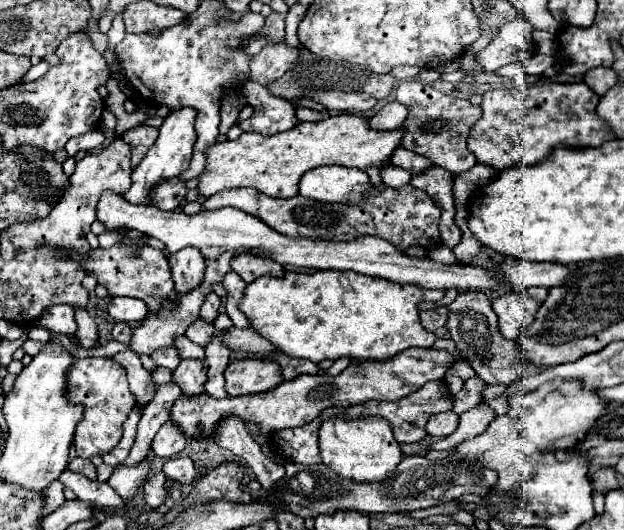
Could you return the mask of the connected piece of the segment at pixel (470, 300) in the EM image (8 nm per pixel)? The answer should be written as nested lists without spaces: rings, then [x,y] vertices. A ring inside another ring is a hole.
[[[459,292],[457,298],[447,308],[449,308],[449,318],[445,326],[451,332],[457,352],[463,356],[465,362],[469,362],[469,366],[477,372],[477,376],[487,384],[511,386],[521,376],[539,374],[545,370],[541,366],[523,362],[521,348],[515,342],[501,336],[497,328],[497,314],[491,308],[491,300],[483,292]]]

